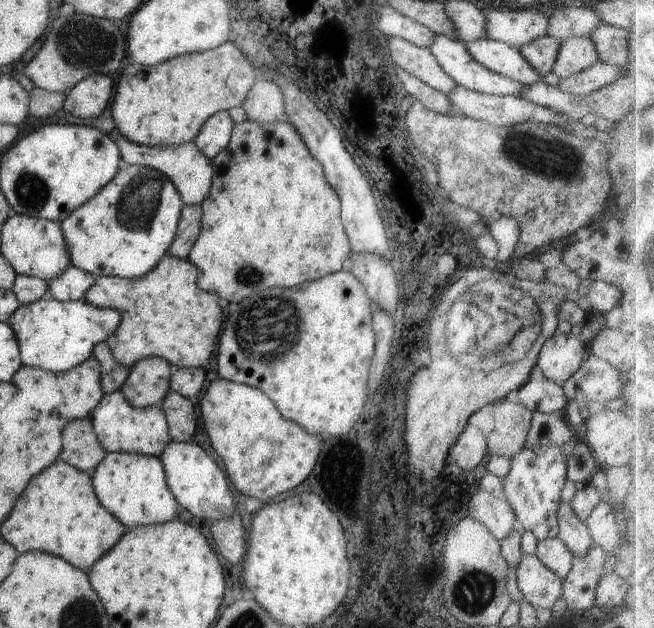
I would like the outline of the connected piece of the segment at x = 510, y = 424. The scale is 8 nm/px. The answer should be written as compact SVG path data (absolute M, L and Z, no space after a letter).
M500 401L494 408L494 430L487 434L491 456L512 459L525 448L533 413L520 403Z

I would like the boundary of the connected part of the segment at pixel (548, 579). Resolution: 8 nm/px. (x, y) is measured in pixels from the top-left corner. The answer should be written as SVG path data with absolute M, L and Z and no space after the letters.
M524 555L517 569L518 587L534 609L552 609L563 594L563 580L535 555Z

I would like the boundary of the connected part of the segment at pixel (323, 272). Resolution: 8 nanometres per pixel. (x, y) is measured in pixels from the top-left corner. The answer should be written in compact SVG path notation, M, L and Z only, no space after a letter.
M250 120L235 124L231 133L231 140L214 159L211 160L214 177L209 196L201 203L201 230L198 240L191 247L187 260L194 264L201 273L197 281L200 289L205 292L215 293L219 298L229 303L240 302L252 294L259 294L270 286L280 288L292 288L296 284L319 280L331 273L342 271L344 262L351 256L351 245L341 222L341 201L334 188L325 180L324 168L313 158L296 131L296 128L288 122L258 123Z

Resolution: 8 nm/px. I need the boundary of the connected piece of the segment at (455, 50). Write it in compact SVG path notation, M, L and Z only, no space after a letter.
M436 35L428 48L447 76L460 87L481 94L520 97L525 90L524 84L494 73L479 64L469 54L460 40Z

